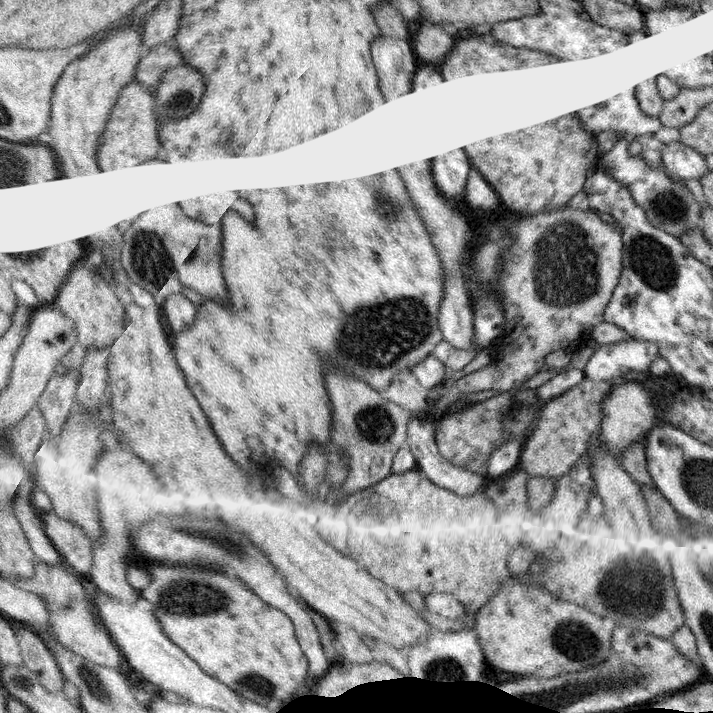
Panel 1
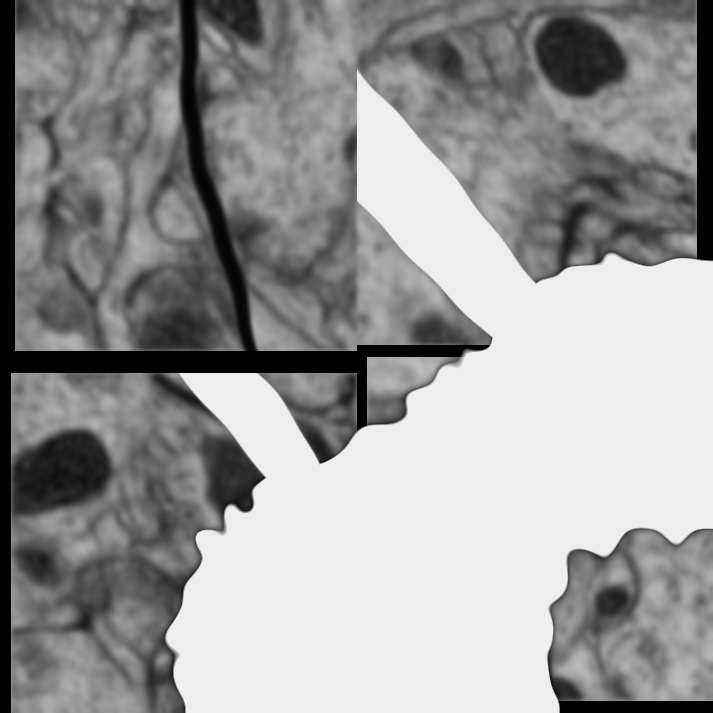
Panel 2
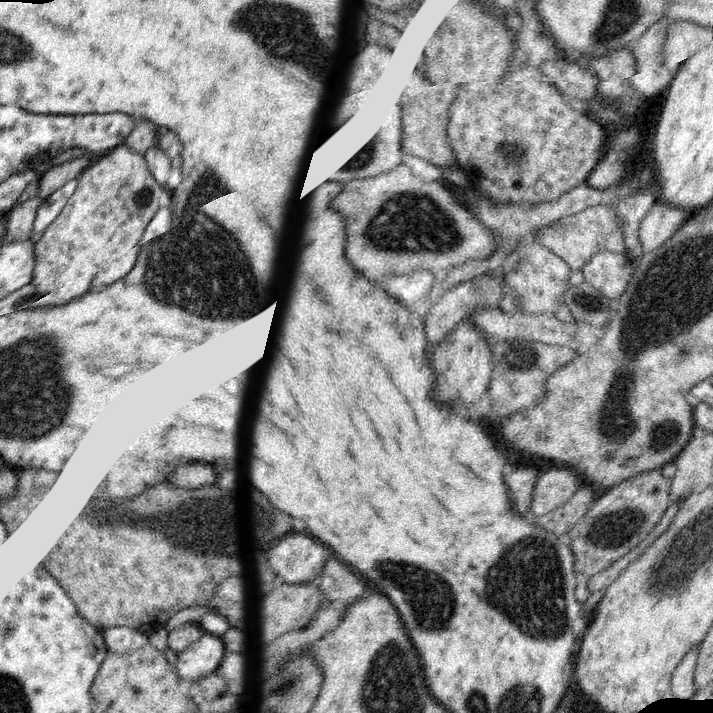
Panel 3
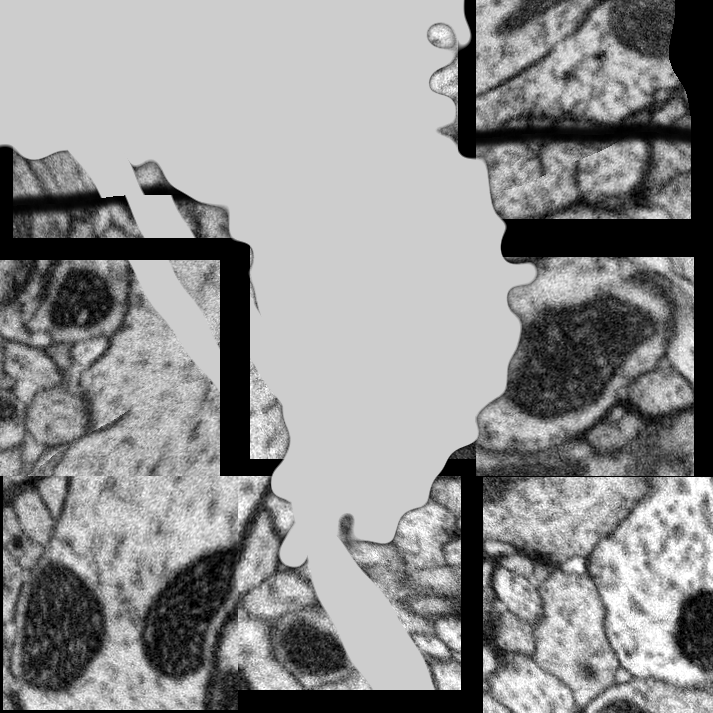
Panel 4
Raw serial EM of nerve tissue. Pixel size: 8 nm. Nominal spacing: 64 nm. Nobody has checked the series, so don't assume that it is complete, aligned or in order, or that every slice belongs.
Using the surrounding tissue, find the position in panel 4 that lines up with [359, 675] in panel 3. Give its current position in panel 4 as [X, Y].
[249, 673]

